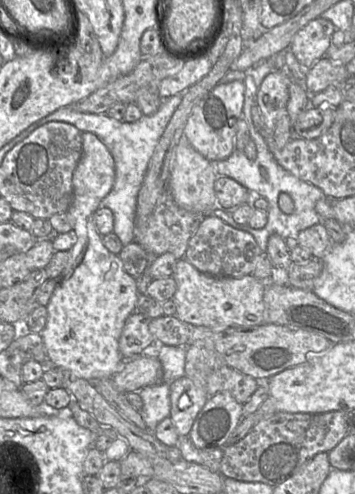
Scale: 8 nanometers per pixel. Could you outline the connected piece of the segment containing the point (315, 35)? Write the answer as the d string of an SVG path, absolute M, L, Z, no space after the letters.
M318 17L295 34L290 49L305 69L327 55L332 47L332 35L335 30L336 27L331 21Z

